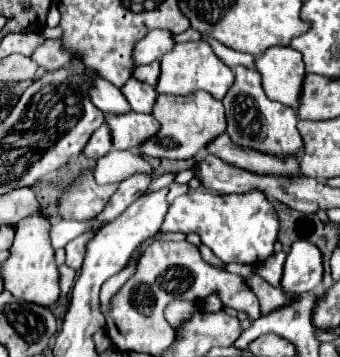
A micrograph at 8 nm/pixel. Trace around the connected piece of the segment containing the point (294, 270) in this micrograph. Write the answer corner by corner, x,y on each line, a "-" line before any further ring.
305,239
293,243
281,279
283,291
301,295
313,291
321,283
321,279
323,279
323,257
319,247

